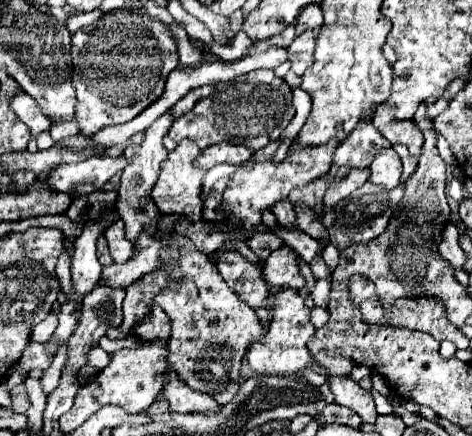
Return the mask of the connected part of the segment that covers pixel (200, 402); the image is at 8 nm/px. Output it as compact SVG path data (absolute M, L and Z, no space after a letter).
M174 373L170 375L170 381L166 383L164 395L168 397L170 409L174 413L182 413L182 415L186 415L186 413L218 413L218 409L220 409L216 399L202 395L202 393L194 393Z

